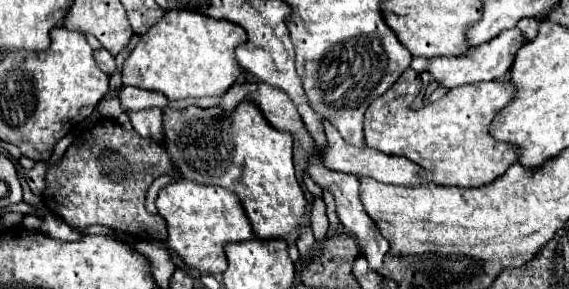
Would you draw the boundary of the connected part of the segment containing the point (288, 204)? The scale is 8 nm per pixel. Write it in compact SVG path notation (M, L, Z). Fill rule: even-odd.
M124 86L122 94L122 108L124 110L144 110L150 106L164 108L164 148L172 160L172 164L180 170L180 176L186 180L194 180L198 184L214 184L222 188L230 188L240 200L242 208L252 224L252 230L258 238L280 238L286 236L304 216L306 198L296 180L294 164L292 164L292 134L274 130L262 114L258 114L258 106L252 102L240 102L234 110L226 112L218 106L200 108L200 106L186 106L182 110L166 108L166 98L158 92L140 90L132 86Z

